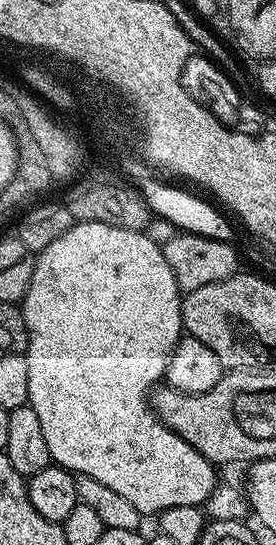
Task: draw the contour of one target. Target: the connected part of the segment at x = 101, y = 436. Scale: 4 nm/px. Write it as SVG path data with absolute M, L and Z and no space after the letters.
M75 222L68 233L56 237L52 245L37 252L32 281L20 304L30 334L30 343L24 352L28 361L28 404L40 419L41 432L44 440L47 441L51 460L75 476L87 475L100 481L100 485L108 485L108 489L113 489L114 492L120 493L120 497L132 501L132 505L136 505L136 509L146 517L157 516L164 509L172 509L172 505L202 507L216 486L215 464L205 462L202 456L194 451L192 445L188 445L188 441L172 433L172 429L163 428L162 424L156 421L155 416L148 413L152 407L150 400L152 392L165 380L168 361L176 349L178 340L184 334L182 296L183 292L178 289L178 282L172 269L168 267L168 261L164 261L161 246L153 243L149 235L140 231L116 229L112 225L103 223Z

